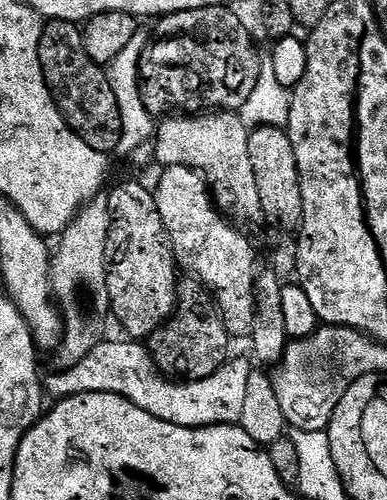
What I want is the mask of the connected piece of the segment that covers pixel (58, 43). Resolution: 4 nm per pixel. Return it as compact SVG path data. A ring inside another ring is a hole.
M51 23L46 26L46 35L39 44L39 58L43 72L51 75L54 69L63 69L63 77L67 85L51 85L51 94L66 119L68 127L78 133L93 151L114 154L119 148L119 140L123 137L123 120L117 103L117 95L113 95L113 87L107 78L107 71L104 66L95 65L82 55L77 55L71 49L63 50L67 41L59 37L63 33L64 26L59 23Z

